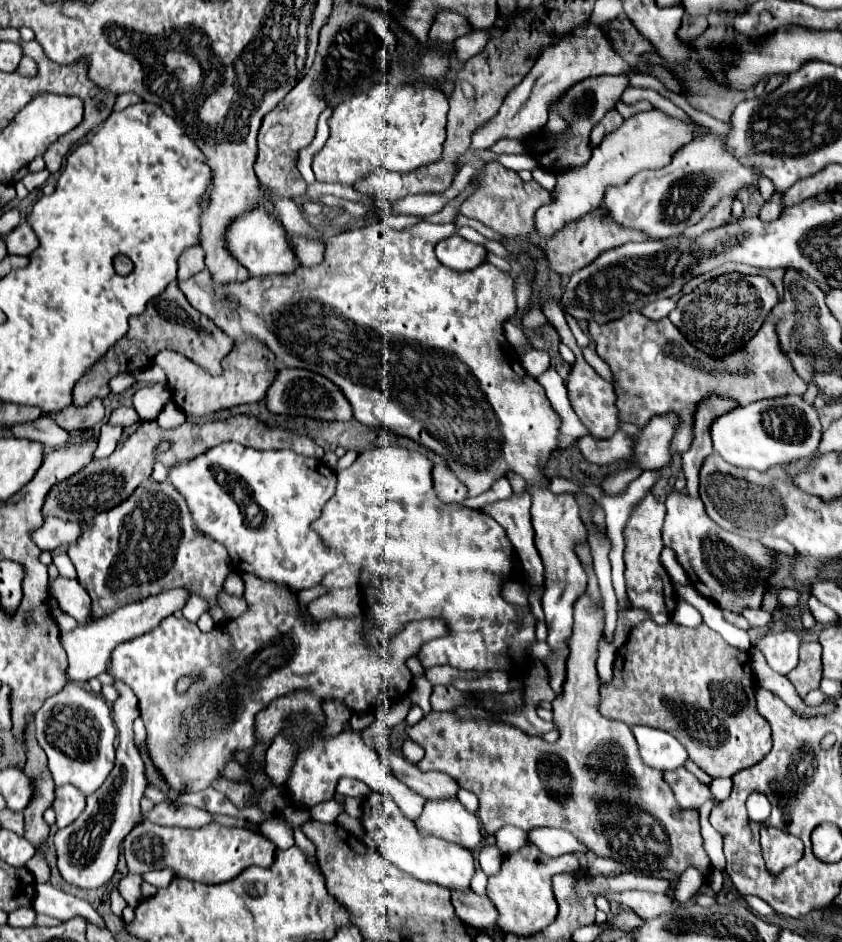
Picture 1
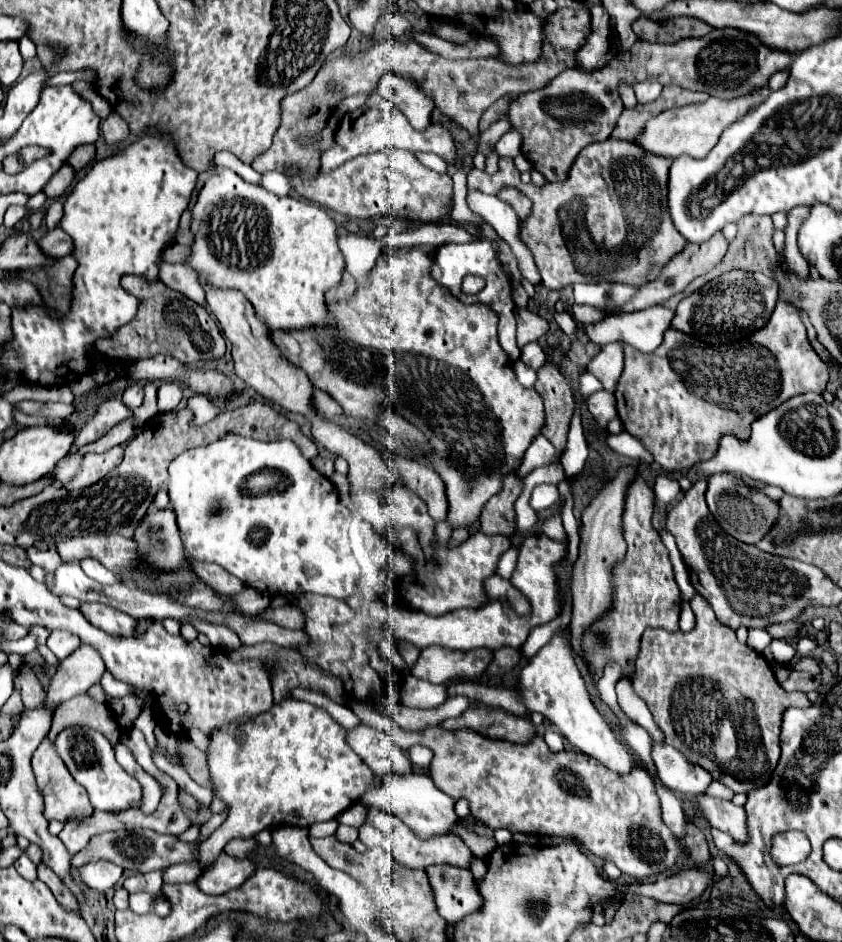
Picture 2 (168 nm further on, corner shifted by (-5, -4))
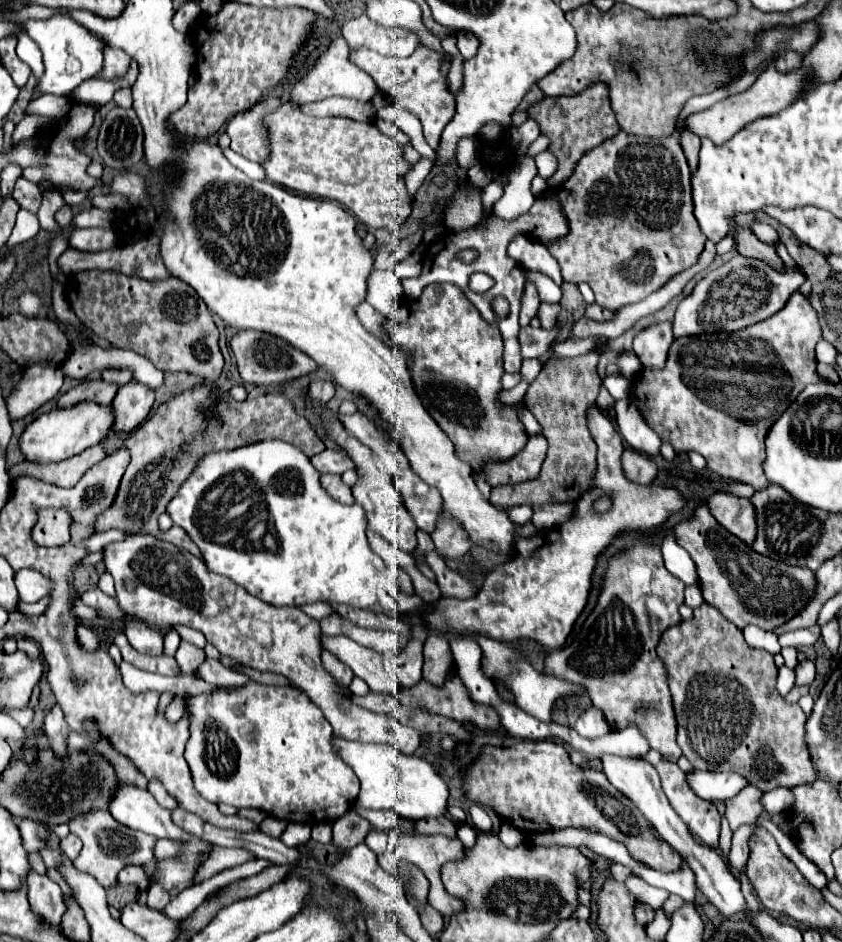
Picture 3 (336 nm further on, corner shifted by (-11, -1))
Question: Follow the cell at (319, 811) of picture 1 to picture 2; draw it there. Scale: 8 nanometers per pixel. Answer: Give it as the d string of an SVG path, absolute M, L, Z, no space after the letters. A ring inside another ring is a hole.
M333 818L333 820L327 820L327 822L321 822L321 824L313 824L309 826L309 834L315 836L315 838L323 838L323 836L329 836L329 834L335 834L339 822Z

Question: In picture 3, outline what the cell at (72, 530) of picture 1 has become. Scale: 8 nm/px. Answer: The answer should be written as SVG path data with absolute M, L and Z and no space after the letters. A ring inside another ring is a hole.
M133 535L105 549L107 571L115 579L117 601L123 611L155 627L187 625L201 631L223 657L257 671L271 671L287 677L293 687L303 691L331 723L333 733L343 739L363 743L385 743L411 755L421 737L415 729L401 725L385 713L367 711L351 703L349 687L335 681L321 663L321 627L295 607L271 607L249 595L231 579L207 569L201 557L177 545L155 539L153 535Z

